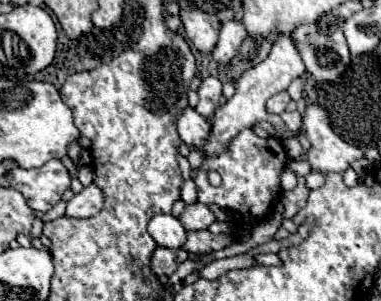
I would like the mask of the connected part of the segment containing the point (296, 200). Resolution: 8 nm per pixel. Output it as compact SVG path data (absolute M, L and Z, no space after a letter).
M298 177L297 186L293 190L289 190L289 192L281 194L281 202L285 206L283 216L293 218L301 208L305 208L307 196L309 196L309 188L306 187L305 178Z

